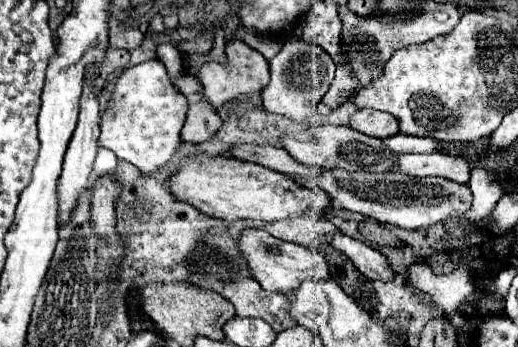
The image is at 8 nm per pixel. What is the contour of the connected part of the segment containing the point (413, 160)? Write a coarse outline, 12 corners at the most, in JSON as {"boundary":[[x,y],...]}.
{"boundary":[[444,153],[398,155],[394,171],[468,183],[466,159]]}

